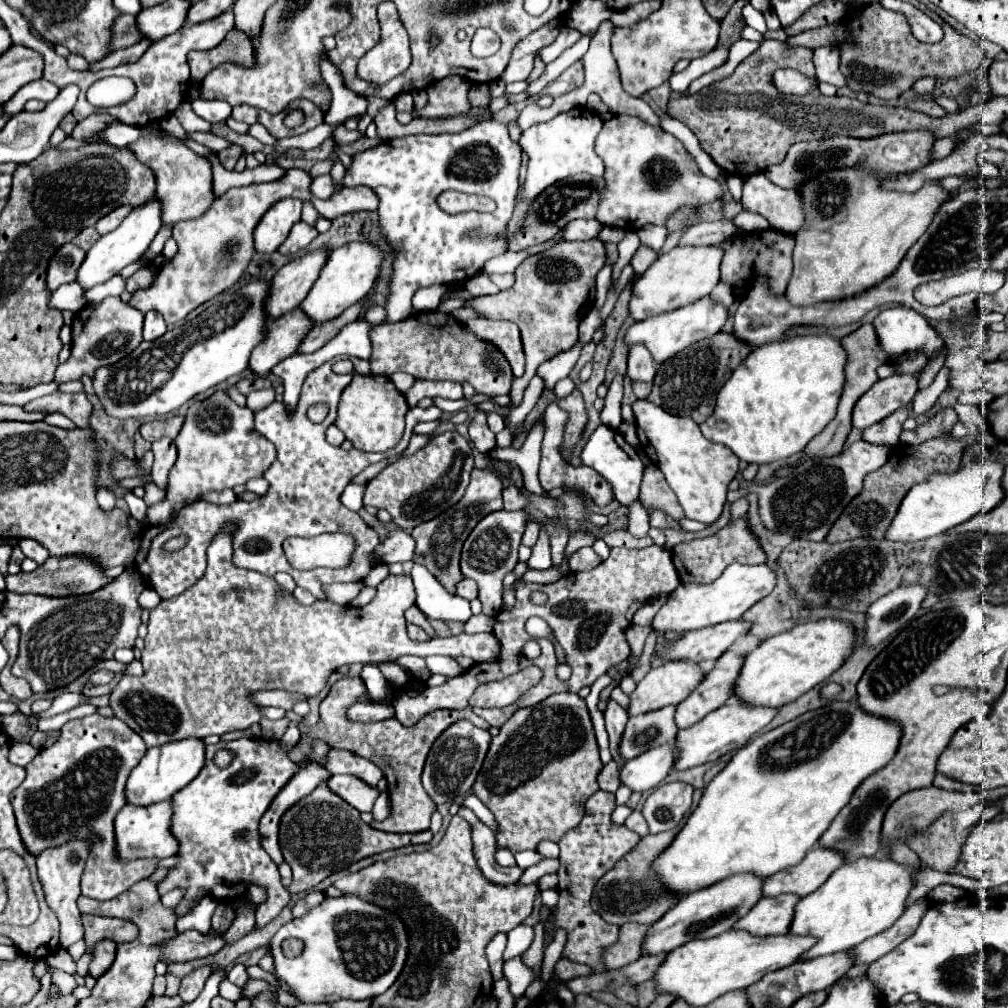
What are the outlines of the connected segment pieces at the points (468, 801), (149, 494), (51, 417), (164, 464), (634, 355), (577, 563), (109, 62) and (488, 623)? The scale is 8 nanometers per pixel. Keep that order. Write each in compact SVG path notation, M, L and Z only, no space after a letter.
M468 796L468 798L464 798L464 806L468 806L494 834L498 832L498 828L496 828L496 822L494 822L494 816L492 816L492 812L476 798L476 796Z
M146 484L144 488L146 488L146 496L144 496L144 502L146 502L148 506L152 506L152 504L158 504L160 500L164 500L164 490L156 488L154 484Z
M48 414L48 416L44 418L44 422L48 422L50 426L66 428L66 430L72 430L72 428L76 428L76 424L74 424L70 418L66 418L64 414Z
M160 438L152 444L152 452L154 452L154 466L152 466L154 484L164 488L168 482L168 472L176 462L176 444L172 438Z
M634 344L628 354L628 376L630 380L642 380L650 382L656 374L656 362L652 360L652 354L644 344Z
M580 548L576 554L570 556L570 568L574 572L592 570L598 566L598 554L592 548Z
M140 40L138 44L134 44L134 46L130 46L130 48L122 48L122 50L116 50L116 52L112 52L110 56L106 56L104 60L100 60L100 62L96 62L96 64L90 64L90 70L102 70L102 68L114 68L114 66L122 66L122 64L128 64L128 62L136 62L146 50L148 50L148 46L150 46L152 42L148 42L148 40Z
M484 614L472 616L472 618L466 622L466 634L492 632L492 624L494 624L494 618L492 618L492 616L484 616Z

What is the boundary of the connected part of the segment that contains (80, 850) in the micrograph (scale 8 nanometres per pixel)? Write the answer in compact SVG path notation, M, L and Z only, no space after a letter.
M68 840L56 848L46 848L38 856L38 876L44 886L46 902L54 910L54 914L60 920L60 946L68 948L70 944L84 938L84 928L80 922L80 910L76 906L76 900L80 896L80 876L88 858L88 852L92 850L92 842L88 840Z

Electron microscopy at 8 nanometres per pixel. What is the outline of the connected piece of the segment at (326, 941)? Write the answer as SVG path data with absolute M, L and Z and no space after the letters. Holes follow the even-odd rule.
M358 896L324 898L322 904L318 904L304 916L284 924L272 938L270 948L276 962L276 974L292 988L294 996L300 1002L336 1002L342 998L366 1000L386 992L396 982L396 976L400 976L400 972L404 970L408 958L408 928L404 920L400 920L400 916L396 916L394 912L388 912L368 900L360 900ZM292 936L304 942L304 950L300 956L286 958L282 954L282 942Z

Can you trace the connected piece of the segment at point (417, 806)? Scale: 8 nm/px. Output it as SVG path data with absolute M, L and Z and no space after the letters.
M348 676L348 678L338 680L330 688L328 696L322 700L320 722L316 726L308 728L308 738L322 740L330 748L354 752L354 754L358 754L358 756L362 756L382 768L384 778L388 780L388 796L392 800L392 814L384 822L372 822L370 824L372 828L382 830L382 832L422 832L422 830L428 830L430 828L430 814L436 810L436 804L424 792L422 782L420 782L420 774L422 774L424 760L426 760L436 736L440 736L440 732L444 732L444 728L452 726L456 720L470 720L474 726L484 728L484 730L488 730L490 724L486 720L482 720L480 716L472 714L470 708L430 712L412 728L404 728L396 718L390 718L384 722L370 722L370 724L350 722L346 718L348 708L366 692L368 690L366 690L362 678Z

